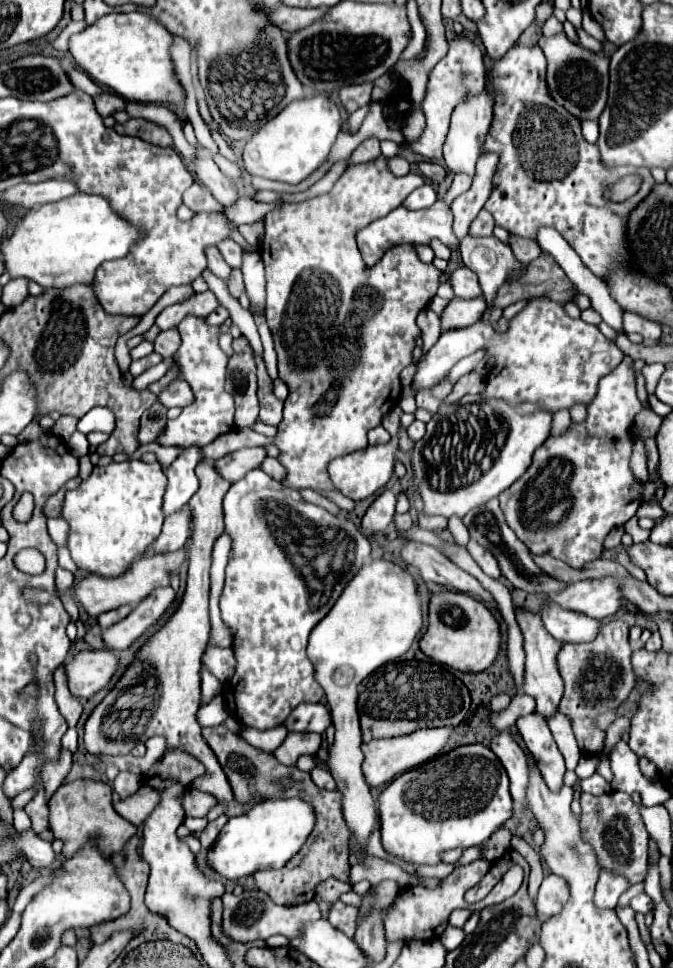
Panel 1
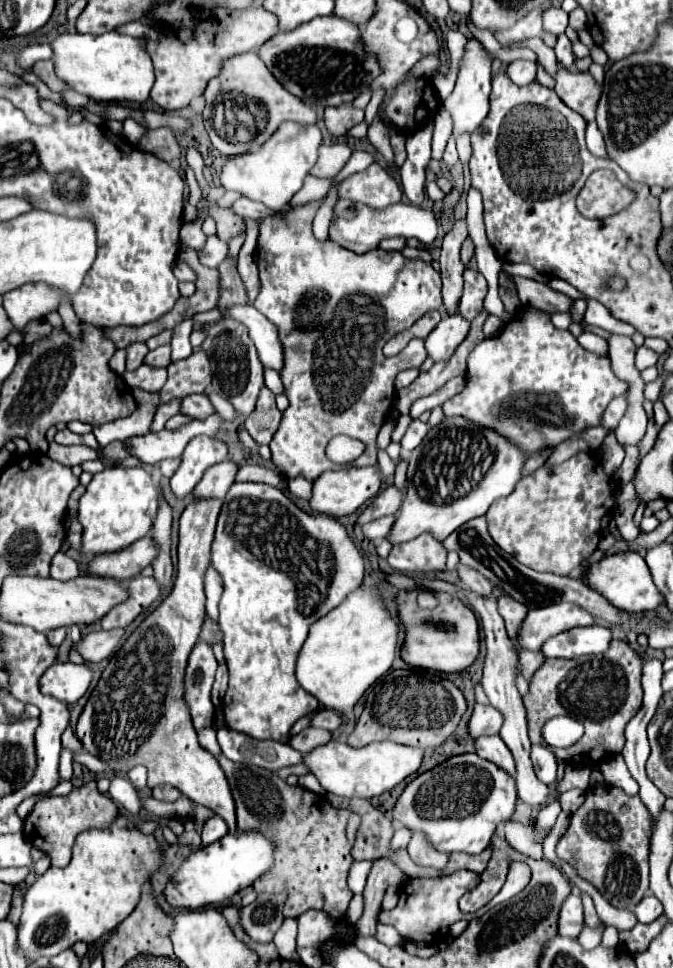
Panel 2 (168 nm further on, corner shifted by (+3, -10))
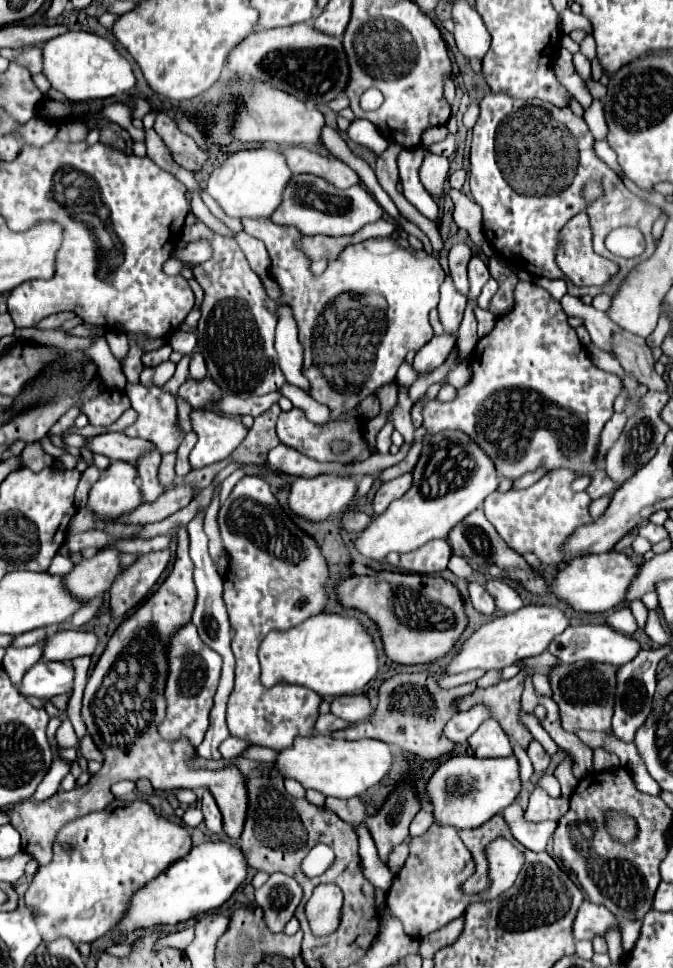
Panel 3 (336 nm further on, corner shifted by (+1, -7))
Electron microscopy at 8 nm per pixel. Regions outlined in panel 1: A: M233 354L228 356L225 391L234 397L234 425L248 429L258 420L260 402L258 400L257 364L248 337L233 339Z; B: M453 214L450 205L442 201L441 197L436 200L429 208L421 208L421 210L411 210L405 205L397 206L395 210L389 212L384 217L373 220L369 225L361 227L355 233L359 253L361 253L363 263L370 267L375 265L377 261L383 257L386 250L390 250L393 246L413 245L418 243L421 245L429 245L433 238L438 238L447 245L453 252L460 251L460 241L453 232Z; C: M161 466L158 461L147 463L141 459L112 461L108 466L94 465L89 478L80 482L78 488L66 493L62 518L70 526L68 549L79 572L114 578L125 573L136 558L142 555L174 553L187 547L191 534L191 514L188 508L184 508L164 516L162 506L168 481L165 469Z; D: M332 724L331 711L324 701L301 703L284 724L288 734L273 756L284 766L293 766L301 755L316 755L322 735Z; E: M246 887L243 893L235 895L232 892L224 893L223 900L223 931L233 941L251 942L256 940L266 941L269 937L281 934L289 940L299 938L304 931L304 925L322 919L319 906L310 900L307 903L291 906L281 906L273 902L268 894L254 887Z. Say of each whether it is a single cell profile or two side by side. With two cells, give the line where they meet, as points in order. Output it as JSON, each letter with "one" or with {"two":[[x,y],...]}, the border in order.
{"A":"one","B":"one","C":{"two":[[166,517],[162,521],[162,526],[156,538],[144,550],[144,554]]},"D":{"two":[[288,732],[314,731],[320,734]]},"E":"one"}

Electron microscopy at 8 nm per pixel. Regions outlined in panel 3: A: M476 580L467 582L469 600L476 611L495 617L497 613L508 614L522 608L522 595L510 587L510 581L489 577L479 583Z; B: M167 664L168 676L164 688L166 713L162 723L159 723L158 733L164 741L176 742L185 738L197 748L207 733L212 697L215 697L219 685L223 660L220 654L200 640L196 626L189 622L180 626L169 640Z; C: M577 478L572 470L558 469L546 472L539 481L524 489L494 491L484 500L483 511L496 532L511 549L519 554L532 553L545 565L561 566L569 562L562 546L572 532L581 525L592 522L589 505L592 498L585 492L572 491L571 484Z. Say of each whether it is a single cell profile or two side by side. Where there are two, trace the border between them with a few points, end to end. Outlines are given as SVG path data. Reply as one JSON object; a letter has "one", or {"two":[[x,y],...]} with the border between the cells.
{"A":{"two":[[483,581],[482,584],[493,600],[498,612]]},"B":"one","C":"one"}

